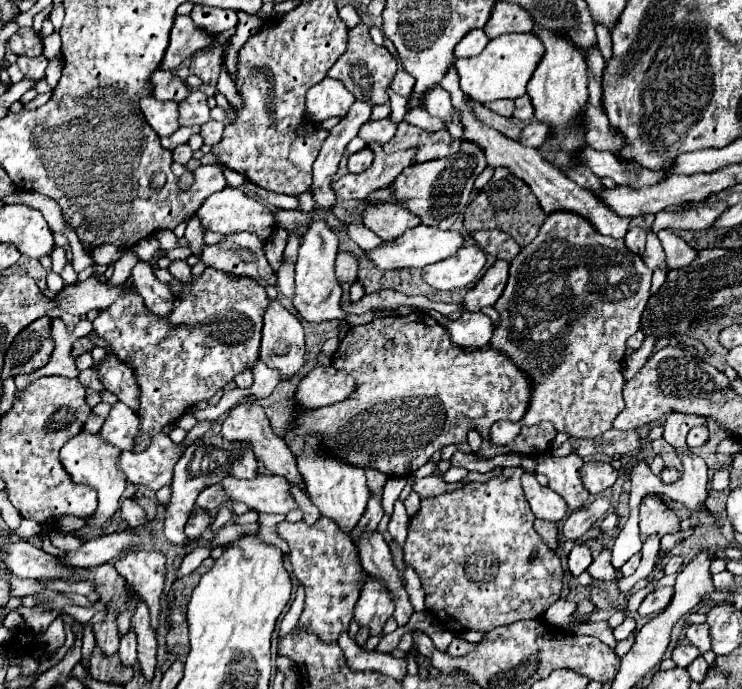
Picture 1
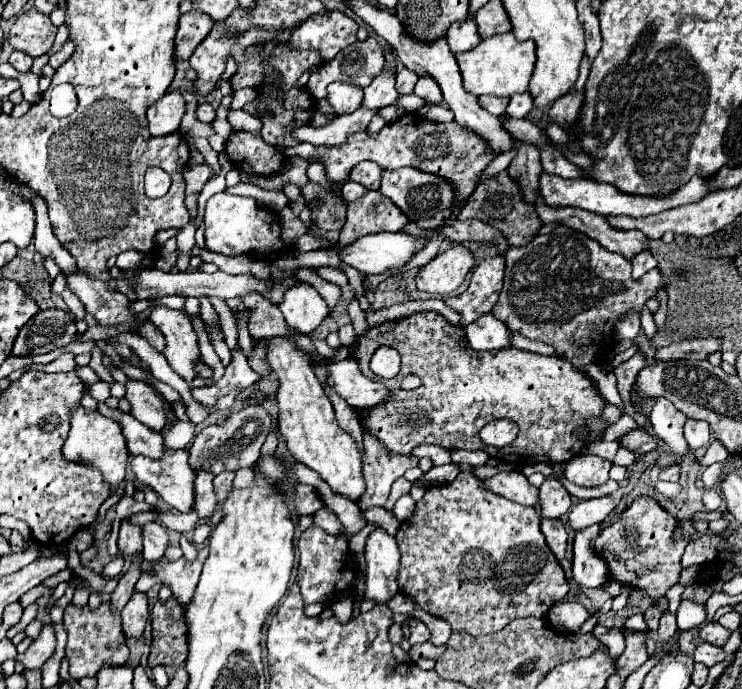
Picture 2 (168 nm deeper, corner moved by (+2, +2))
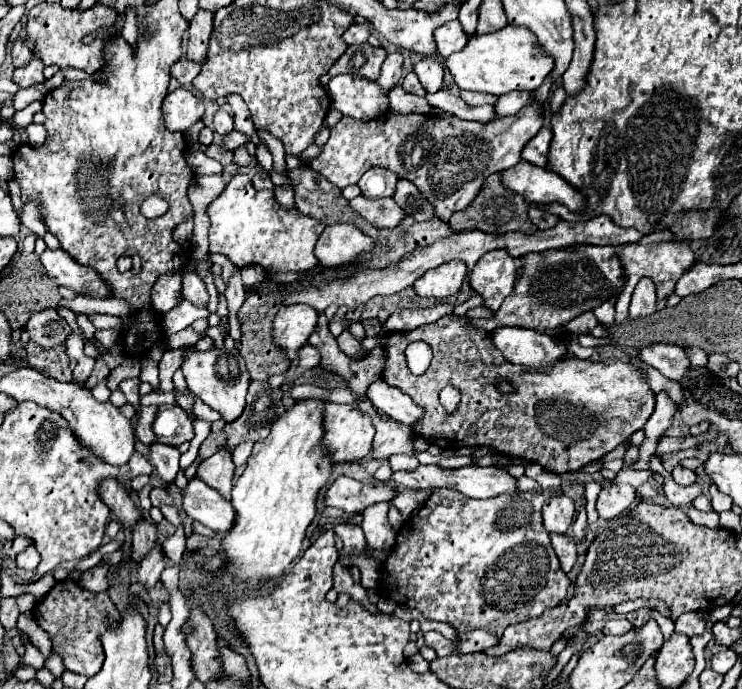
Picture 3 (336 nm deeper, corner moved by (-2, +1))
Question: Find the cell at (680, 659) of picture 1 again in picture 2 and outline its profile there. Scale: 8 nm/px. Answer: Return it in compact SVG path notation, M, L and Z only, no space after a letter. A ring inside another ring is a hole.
M700 642L696 648L694 648L694 654L692 654L694 662L704 662L706 666L714 666L716 662L720 662L724 658L724 652L716 646L710 646L710 644L704 644Z

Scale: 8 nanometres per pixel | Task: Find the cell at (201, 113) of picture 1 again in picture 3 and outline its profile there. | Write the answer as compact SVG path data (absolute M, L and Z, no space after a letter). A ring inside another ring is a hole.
M220 109L216 115L214 115L214 131L218 135L226 135L234 129L234 121L230 117L230 113L226 113L224 109Z

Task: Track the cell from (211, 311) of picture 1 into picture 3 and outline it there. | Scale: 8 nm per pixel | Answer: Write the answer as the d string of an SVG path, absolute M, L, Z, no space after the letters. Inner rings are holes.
M46 249L40 255L40 261L42 261L44 269L48 271L48 275L58 285L72 287L76 293L88 291L92 297L100 297L100 299L110 297L110 289L106 287L106 283L100 281L98 273L90 271L90 267L82 267L80 263L74 263L74 259L70 259L66 255L66 251Z

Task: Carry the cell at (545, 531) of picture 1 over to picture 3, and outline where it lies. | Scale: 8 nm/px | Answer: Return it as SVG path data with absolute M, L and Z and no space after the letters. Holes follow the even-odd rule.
M550 535L550 541L552 541L552 547L558 555L562 571L568 573L576 563L576 543L566 535Z

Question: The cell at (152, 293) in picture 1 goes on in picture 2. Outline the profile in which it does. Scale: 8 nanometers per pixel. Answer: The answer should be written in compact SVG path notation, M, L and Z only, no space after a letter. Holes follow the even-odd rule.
M158 304L150 312L150 322L154 322L166 336L166 350L162 354L166 356L170 368L186 382L192 382L194 358L200 358L200 350L190 316L184 310L172 310Z

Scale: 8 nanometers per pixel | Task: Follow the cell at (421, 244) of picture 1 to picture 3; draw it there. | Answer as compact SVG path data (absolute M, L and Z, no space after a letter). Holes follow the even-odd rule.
M332 223L326 225L324 233L316 241L314 255L320 261L320 265L342 265L350 263L350 259L358 259L360 253L370 251L374 247L372 239L364 235L356 225L352 223Z

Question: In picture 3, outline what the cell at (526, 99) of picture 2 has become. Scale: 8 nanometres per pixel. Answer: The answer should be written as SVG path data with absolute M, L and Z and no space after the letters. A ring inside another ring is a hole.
M510 91L510 93L498 97L494 109L496 109L498 115L516 115L528 103L530 103L528 91Z

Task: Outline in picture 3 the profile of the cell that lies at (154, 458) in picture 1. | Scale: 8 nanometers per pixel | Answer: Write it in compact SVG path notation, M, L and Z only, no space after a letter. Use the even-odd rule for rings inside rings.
M202 479L188 481L188 487L182 491L182 509L194 521L220 533L228 533L236 521L232 503Z

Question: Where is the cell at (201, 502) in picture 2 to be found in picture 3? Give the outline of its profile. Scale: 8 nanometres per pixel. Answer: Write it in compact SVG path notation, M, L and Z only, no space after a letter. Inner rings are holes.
M220 449L212 457L202 461L202 467L198 467L198 479L214 487L222 497L230 499L232 489L232 477L234 477L234 463L228 449Z

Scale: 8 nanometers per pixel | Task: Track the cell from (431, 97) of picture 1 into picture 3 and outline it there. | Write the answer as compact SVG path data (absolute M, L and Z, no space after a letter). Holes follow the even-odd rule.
M422 57L416 65L414 65L414 73L418 75L420 83L424 85L424 89L428 93L440 91L442 89L442 77L444 77L444 69L442 65L432 59L432 57Z

